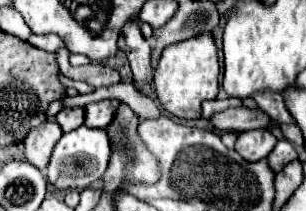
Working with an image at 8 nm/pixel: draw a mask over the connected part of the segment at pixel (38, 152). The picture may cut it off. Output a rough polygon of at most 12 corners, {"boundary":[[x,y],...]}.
{"boundary":[[53,119],[31,129],[25,159],[45,171],[63,131]]}

